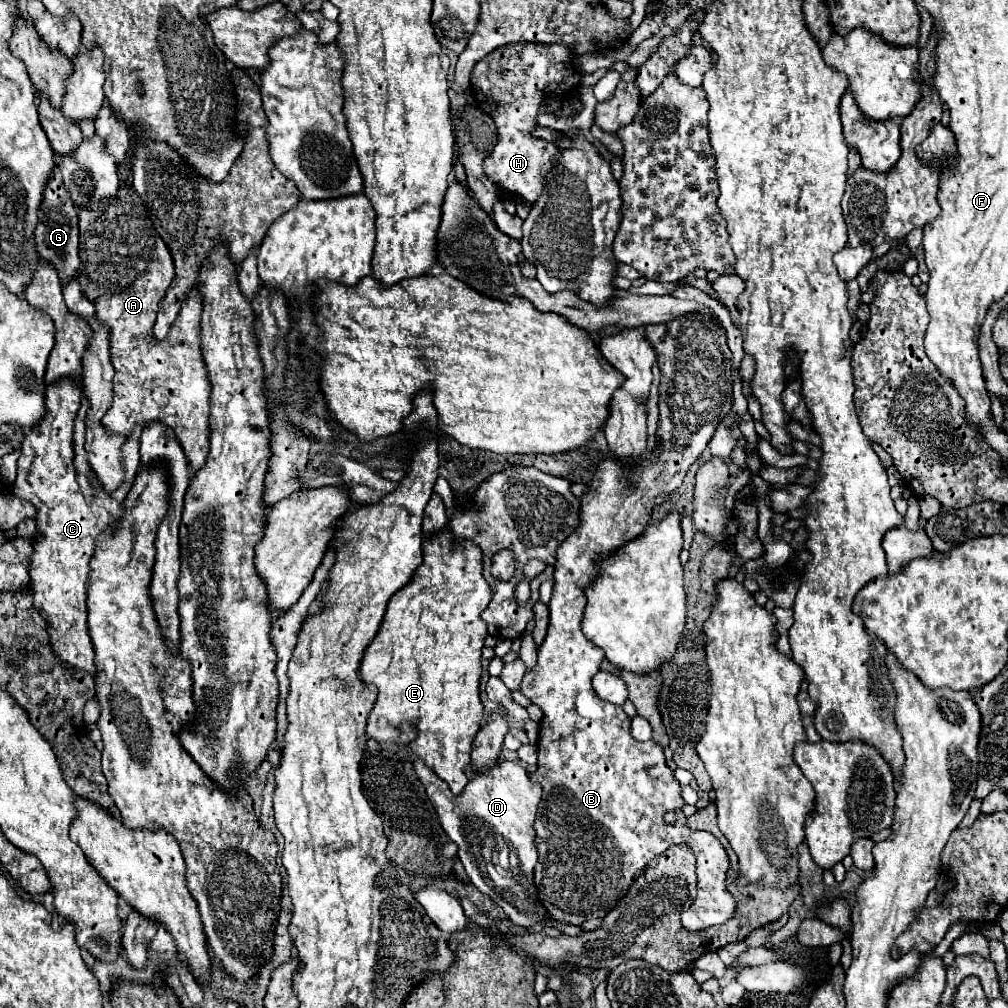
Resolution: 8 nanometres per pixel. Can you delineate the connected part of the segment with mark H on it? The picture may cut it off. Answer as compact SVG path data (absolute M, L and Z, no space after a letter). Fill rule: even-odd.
M511 43L491 51L475 63L471 87L475 105L497 123L499 141L485 161L485 173L503 189L515 193L527 203L543 191L543 177L553 167L553 157L559 155L555 143L531 135L537 129L535 115L545 113L545 99L571 95L579 87L581 75L573 69L573 55L564 44Z

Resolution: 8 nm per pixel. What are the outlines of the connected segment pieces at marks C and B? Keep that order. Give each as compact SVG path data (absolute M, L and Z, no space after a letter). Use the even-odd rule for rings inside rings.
M63 377L55 381L55 385L47 385L45 389L45 415L43 419L31 427L21 443L21 455L17 459L17 481L13 493L21 499L31 501L37 507L37 531L33 537L33 555L31 555L31 593L35 599L35 607L41 611L47 619L49 625L49 637L51 637L51 647L53 651L73 669L81 669L87 673L95 673L93 665L93 649L91 641L87 637L87 605L85 605L85 585L89 579L89 559L95 551L95 537L107 529L109 525L115 523L117 517L123 515L121 501L129 492L135 479L135 471L139 471L141 457L139 457L139 435L141 427L137 425L129 435L127 441L123 443L123 467L125 467L125 479L123 485L115 493L105 493L101 485L95 485L93 489L93 499L91 503L85 501L79 483L77 483L77 469L73 465L75 461L75 451L73 451L73 421L77 417L79 405L81 405L81 385L79 381L73 381L69 377Z
M683 315L671 319L661 325L647 325L645 339L657 353L657 365L661 371L659 383L659 423L655 431L657 445L647 449L641 461L627 463L615 457L605 457L595 467L591 483L581 497L579 511L579 527L571 533L557 549L555 563L555 587L553 597L549 601L551 621L547 629L547 637L539 645L537 665L523 675L519 691L529 697L535 705L541 707L543 719L539 721L539 741L537 741L537 771L529 777L537 781L543 789L543 797L537 809L537 819L533 823L535 829L535 847L539 851L539 859L533 871L535 887L539 893L541 905L547 913L563 923L579 925L587 917L585 915L607 915L613 905L627 893L631 879L635 879L647 859L657 857L663 849L677 845L679 841L689 843L697 857L696 873L699 875L699 893L697 901L681 915L681 923L687 931L703 931L713 925L727 923L735 911L737 901L727 891L727 871L731 867L729 857L723 845L705 831L689 831L685 829L687 817L681 813L681 805L685 803L681 797L681 785L673 777L673 771L667 767L663 749L655 745L655 741L641 743L631 735L631 719L623 713L621 707L601 701L593 687L591 679L599 671L603 651L595 647L581 631L581 619L585 611L585 585L597 575L595 561L611 555L623 543L635 539L647 523L651 521L651 513L659 507L667 495L671 495L677 487L681 487L687 469L697 461L707 443L711 441L717 425L729 415L733 405L733 373L731 373L731 351L727 347L725 327L709 327L709 325L693 325L693 315ZM667 811L675 811L675 823L667 823L663 815Z

